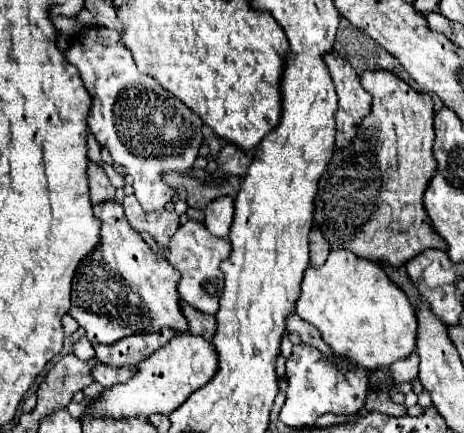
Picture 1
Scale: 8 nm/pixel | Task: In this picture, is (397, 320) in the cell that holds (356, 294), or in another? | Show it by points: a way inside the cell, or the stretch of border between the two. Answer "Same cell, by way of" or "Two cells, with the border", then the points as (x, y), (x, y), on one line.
Same cell, by way of (387, 313)

